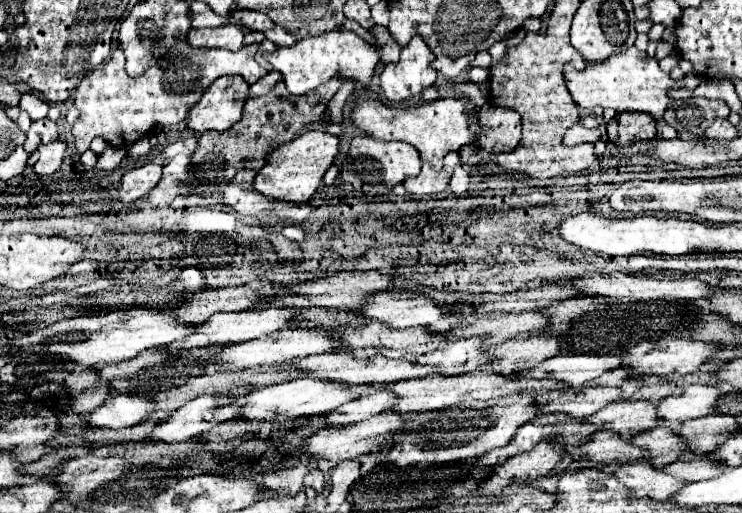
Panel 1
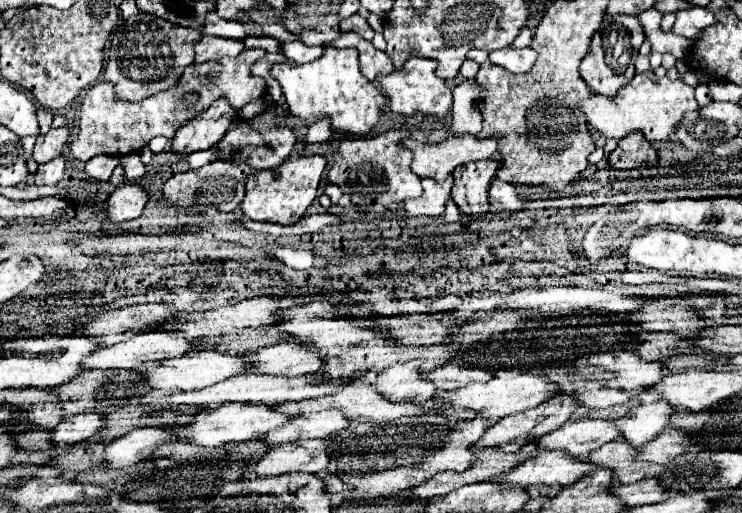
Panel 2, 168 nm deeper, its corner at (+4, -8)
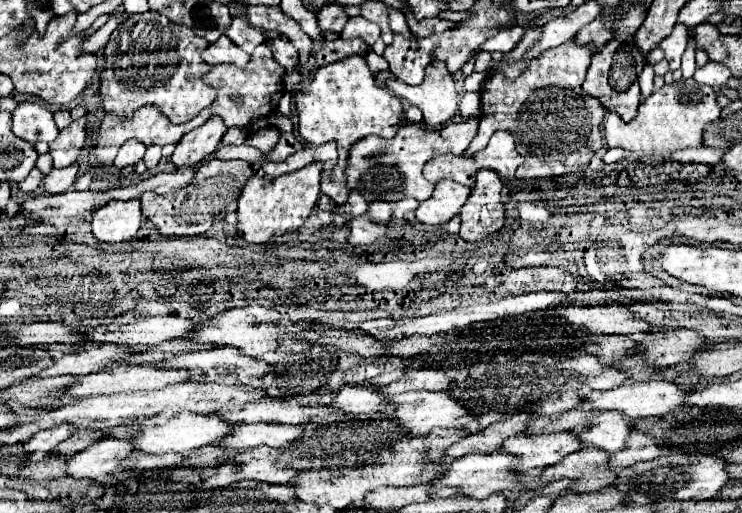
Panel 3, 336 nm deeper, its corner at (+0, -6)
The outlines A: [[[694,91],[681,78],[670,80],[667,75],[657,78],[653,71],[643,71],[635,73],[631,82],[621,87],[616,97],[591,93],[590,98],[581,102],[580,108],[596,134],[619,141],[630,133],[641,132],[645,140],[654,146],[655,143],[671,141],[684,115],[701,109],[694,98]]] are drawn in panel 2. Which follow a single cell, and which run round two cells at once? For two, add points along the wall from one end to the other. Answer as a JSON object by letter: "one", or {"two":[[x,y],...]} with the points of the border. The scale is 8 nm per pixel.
{"A":"one"}

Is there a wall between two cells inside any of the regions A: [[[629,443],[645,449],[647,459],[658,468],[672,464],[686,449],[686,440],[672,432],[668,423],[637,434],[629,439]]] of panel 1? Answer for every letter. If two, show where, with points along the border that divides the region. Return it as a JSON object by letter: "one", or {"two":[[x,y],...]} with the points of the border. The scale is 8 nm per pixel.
{"A":"one"}

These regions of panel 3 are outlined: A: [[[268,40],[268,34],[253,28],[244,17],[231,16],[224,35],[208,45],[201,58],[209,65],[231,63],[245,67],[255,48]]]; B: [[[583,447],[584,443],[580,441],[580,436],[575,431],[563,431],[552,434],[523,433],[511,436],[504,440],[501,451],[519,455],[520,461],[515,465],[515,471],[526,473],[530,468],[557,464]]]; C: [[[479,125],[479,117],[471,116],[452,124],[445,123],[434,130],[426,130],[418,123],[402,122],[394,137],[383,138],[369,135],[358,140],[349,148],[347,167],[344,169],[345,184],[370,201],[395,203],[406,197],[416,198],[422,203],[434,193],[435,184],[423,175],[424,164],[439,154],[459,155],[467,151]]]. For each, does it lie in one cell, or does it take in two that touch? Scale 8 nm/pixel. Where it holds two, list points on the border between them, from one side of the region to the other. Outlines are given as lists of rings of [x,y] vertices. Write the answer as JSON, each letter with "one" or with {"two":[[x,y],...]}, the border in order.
{"A":{"two":[[224,35],[237,45],[250,55]]},"B":"one","C":"one"}

